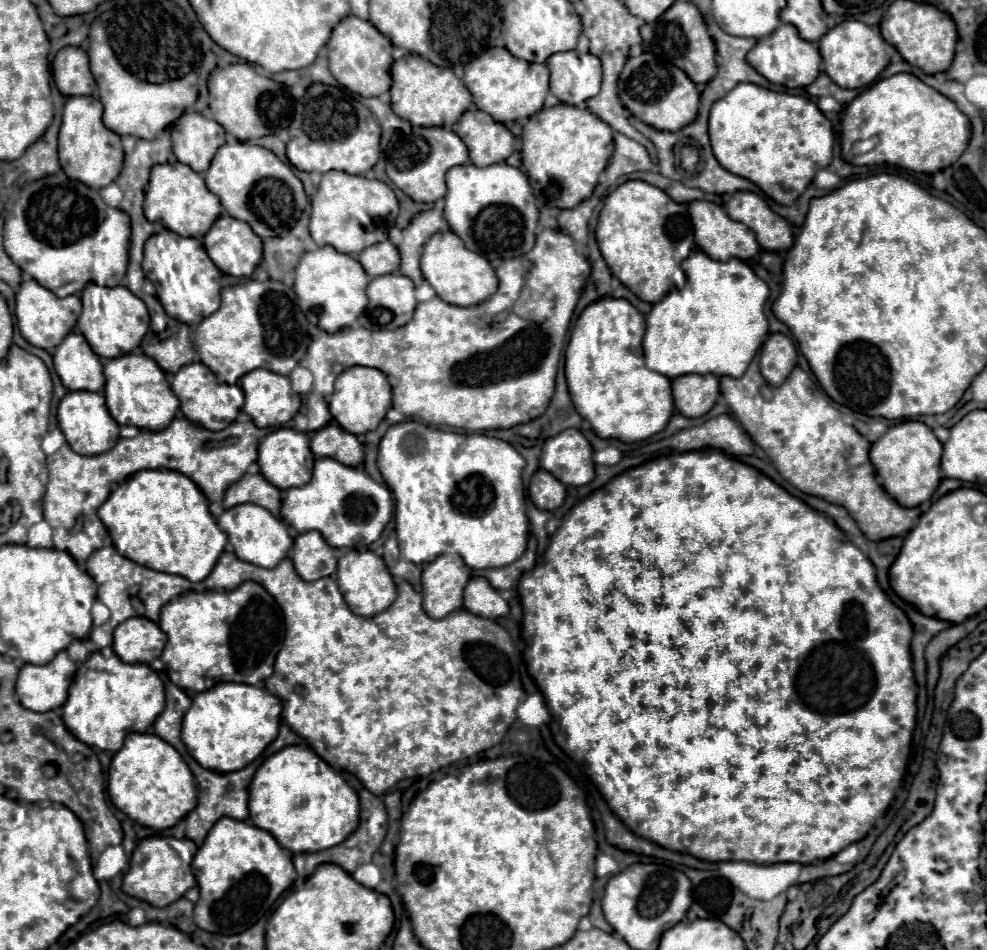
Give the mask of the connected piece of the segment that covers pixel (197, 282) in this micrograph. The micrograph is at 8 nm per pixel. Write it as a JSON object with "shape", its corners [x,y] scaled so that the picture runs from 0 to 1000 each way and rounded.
{"shape":[[[171,242],[155,246],[147,255],[145,284],[147,291],[155,297],[159,314],[165,320],[167,328],[177,337],[183,337],[187,341],[202,341],[208,333],[216,331],[222,324],[224,286],[212,274],[204,255],[179,248],[177,244]]]}

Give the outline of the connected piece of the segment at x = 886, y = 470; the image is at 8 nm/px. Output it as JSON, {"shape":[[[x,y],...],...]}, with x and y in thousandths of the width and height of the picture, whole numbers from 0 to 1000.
{"shape":[[[919,442],[903,448],[899,457],[882,467],[880,480],[889,493],[895,514],[913,533],[931,533],[941,526],[953,507],[953,465],[947,461],[945,453],[931,442]]]}

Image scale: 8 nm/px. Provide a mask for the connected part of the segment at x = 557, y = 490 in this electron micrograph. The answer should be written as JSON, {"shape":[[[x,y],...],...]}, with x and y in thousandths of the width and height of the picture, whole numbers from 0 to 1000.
{"shape":[[[544,495],[536,507],[536,522],[546,537],[562,537],[572,526],[572,512],[556,497]]]}

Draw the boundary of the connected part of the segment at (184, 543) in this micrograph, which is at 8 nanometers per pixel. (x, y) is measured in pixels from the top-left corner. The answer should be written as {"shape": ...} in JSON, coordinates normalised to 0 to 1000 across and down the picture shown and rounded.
{"shape":[[[143,495],[135,499],[114,516],[98,541],[123,585],[194,613],[204,613],[212,606],[230,573],[230,564],[212,539],[204,514],[177,495]]]}

